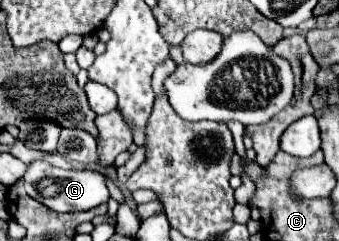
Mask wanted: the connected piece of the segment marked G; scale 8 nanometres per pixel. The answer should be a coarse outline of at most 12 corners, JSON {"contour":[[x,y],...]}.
{"contour":[[34,161],[26,193],[56,213],[110,199],[106,177]]}

